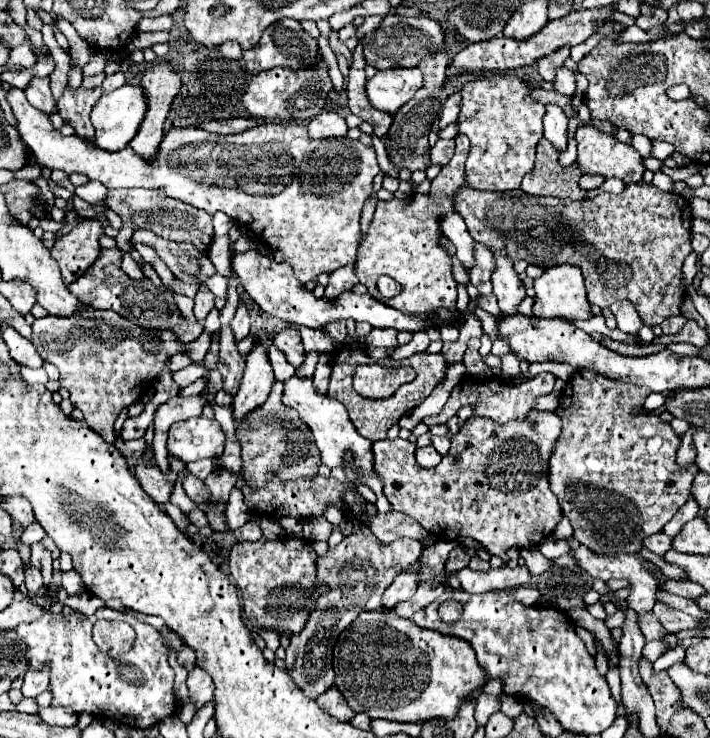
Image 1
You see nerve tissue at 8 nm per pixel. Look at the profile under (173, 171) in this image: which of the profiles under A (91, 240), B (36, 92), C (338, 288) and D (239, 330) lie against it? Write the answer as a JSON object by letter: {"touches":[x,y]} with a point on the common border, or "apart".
{"A":"apart","B":{"touches":[33,105]},"C":{"touches":[342,266]},"D":"apart"}

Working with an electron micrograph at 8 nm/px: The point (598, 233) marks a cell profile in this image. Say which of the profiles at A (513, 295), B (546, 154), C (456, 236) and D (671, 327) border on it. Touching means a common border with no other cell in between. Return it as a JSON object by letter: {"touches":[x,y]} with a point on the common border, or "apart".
{"A":{"touches":[505,255]},"B":{"touches":[550,196]},"C":{"touches":[466,226]},"D":{"touches":[668,317]}}

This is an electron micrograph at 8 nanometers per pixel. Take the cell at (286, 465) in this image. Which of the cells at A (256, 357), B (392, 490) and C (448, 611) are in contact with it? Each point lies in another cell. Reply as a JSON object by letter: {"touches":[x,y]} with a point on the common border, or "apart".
{"A":{"touches":[260,404]},"B":"apart","C":"apart"}

